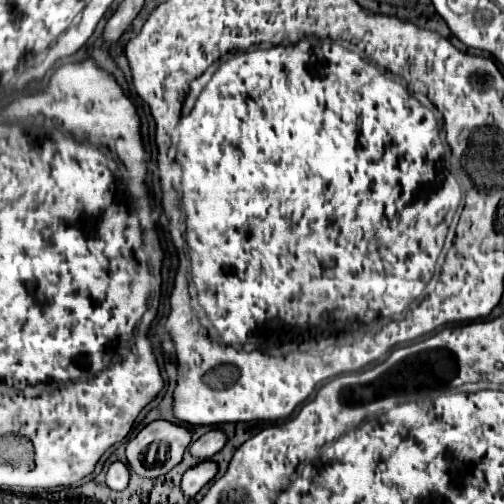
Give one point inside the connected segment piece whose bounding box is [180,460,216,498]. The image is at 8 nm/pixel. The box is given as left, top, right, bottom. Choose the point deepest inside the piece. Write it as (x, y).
(195, 478)

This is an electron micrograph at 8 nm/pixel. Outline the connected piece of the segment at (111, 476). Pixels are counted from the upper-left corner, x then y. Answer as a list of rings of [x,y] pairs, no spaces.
[[[122,462],[110,464],[110,468],[106,472],[106,484],[112,490],[124,490],[128,486],[128,480],[130,480],[130,472]]]

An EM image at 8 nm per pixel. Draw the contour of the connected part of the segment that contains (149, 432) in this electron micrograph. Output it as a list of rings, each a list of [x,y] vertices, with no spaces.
[[[156,420],[144,426],[126,446],[126,460],[134,474],[142,478],[158,478],[168,474],[176,464],[180,464],[186,446],[192,442],[192,432],[180,424]]]

